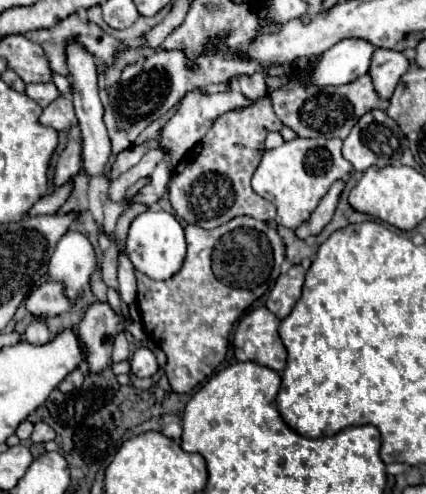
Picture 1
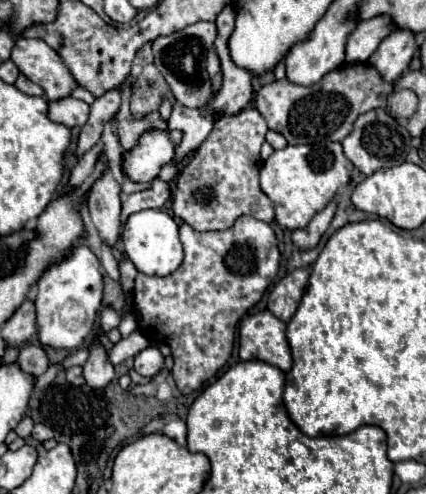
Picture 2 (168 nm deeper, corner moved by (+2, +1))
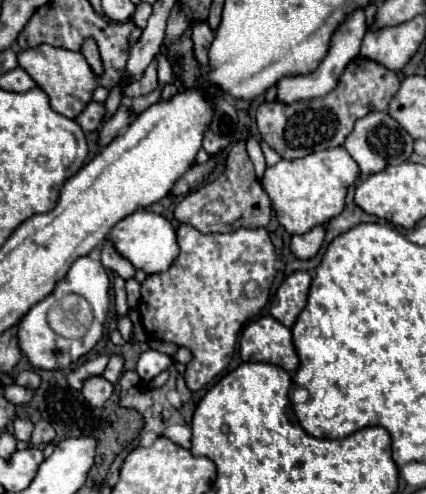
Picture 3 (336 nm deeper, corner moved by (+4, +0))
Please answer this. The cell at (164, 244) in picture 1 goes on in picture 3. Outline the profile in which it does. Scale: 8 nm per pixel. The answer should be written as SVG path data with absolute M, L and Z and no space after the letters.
M137 210L133 214L129 214L127 218L119 220L107 238L115 244L115 248L121 256L125 256L135 268L139 268L147 274L167 272L171 268L171 264L175 262L175 258L179 256L179 244L177 244L171 222L151 210Z

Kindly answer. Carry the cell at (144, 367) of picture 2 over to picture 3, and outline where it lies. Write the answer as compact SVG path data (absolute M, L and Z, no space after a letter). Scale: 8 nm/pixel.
M145 350L137 362L137 374L141 376L141 380L151 380L159 372L167 370L169 364L171 364L171 356L157 350Z

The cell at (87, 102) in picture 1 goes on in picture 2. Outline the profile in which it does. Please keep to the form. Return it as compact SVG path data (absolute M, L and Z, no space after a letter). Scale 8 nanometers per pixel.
M109 167L97 175L89 189L89 213L105 245L115 247L121 239L121 185L113 179Z

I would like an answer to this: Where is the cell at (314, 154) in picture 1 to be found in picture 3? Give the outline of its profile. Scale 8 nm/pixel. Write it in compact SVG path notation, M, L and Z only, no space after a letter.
M337 146L295 160L281 158L275 166L269 166L265 170L261 186L271 198L279 224L289 234L305 234L317 224L327 224L343 210L347 188L357 180L357 174L357 162L343 146Z

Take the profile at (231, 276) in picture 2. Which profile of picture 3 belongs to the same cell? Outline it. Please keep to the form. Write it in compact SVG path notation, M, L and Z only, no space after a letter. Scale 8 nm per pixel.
M183 224L177 230L177 242L181 248L177 260L167 272L151 274L145 278L141 284L141 300L137 308L149 338L159 336L159 340L191 350L193 358L187 364L183 378L187 388L195 392L227 368L239 332L267 304L269 288L275 278L275 248L265 228L239 228L229 234L201 234L193 226Z

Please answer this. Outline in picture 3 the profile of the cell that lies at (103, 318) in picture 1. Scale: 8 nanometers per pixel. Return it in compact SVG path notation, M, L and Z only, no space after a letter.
M91 376L87 378L87 382L83 384L83 396L91 406L101 406L113 392L113 384L109 380L105 380L103 376Z

